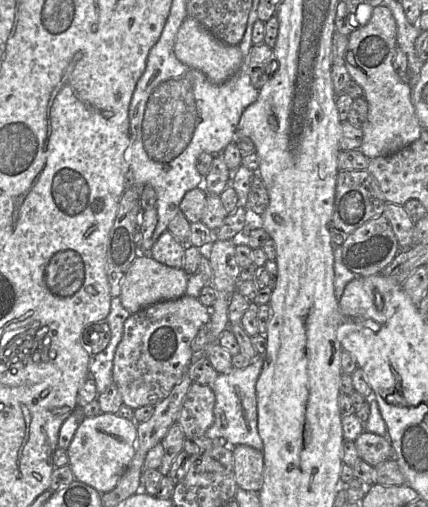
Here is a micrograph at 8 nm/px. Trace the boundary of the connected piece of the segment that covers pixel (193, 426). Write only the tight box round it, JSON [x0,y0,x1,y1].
[177,383,214,438]

